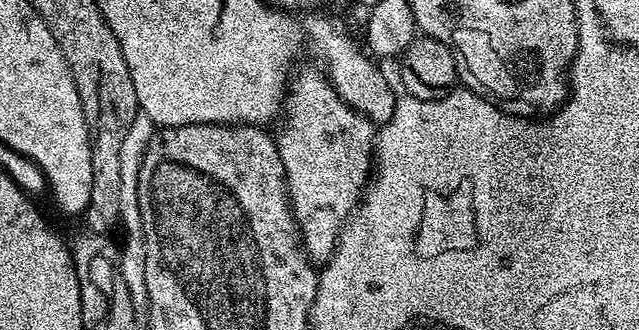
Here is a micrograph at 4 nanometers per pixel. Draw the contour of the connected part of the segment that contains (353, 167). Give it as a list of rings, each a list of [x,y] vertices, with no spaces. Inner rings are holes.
[[[300,72],[296,77],[291,77],[290,83],[286,88],[286,95],[282,103],[282,121],[284,125],[280,128],[280,133],[275,133],[276,149],[282,160],[284,167],[284,182],[288,189],[288,203],[292,210],[292,216],[296,220],[298,235],[302,241],[302,247],[308,259],[313,262],[326,262],[334,254],[336,243],[340,237],[340,231],[344,229],[344,225],[348,223],[349,216],[356,211],[357,204],[360,203],[360,197],[363,196],[365,188],[370,183],[370,173],[374,168],[374,141],[377,129],[371,120],[364,116],[358,110],[352,108],[347,102],[337,94],[336,89],[332,87],[332,83],[328,81],[327,75],[316,72]]]

